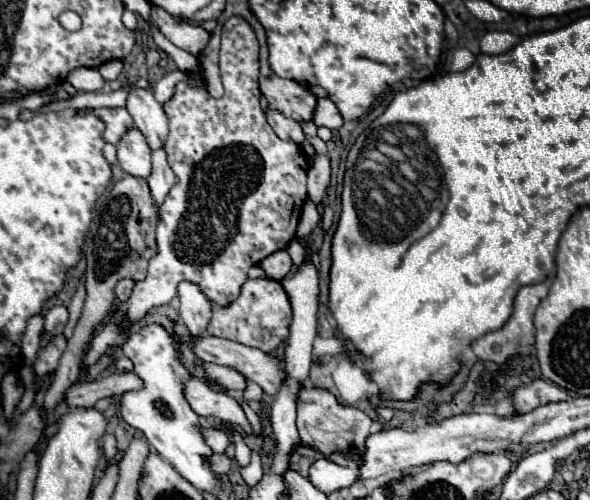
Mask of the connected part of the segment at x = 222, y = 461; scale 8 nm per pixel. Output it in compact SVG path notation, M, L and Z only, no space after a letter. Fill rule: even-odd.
M230 441L228 449L226 449L224 453L220 453L220 455L214 453L214 455L212 455L210 467L212 467L212 471L214 471L216 475L226 475L228 469L230 469L230 465L232 465L232 459L234 459L234 443Z

